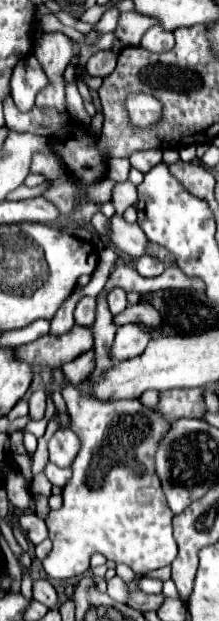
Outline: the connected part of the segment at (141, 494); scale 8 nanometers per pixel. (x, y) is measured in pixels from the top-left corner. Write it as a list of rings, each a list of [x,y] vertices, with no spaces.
[[[67,384],[63,388],[63,398],[71,416],[71,430],[81,440],[81,450],[71,464],[73,476],[63,488],[63,506],[49,512],[45,524],[49,528],[49,538],[53,550],[43,560],[43,568],[49,578],[65,580],[85,574],[89,568],[89,558],[95,552],[101,552],[107,560],[127,564],[135,574],[145,574],[163,566],[169,566],[177,556],[177,544],[173,538],[173,512],[165,504],[165,494],[161,492],[157,474],[153,472],[153,452],[157,448],[157,436],[169,428],[167,420],[161,420],[161,414],[141,406],[135,400],[101,400],[95,394],[81,394],[77,388]]]

